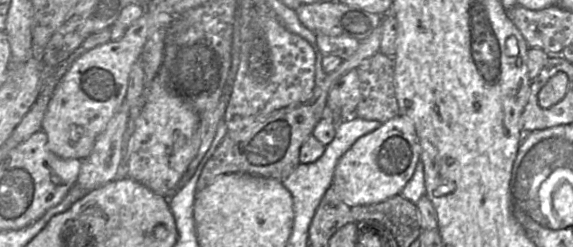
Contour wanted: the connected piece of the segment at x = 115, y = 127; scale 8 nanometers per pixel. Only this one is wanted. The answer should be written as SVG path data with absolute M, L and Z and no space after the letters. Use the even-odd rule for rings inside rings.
M123 104L96 139L89 156L81 161L76 185L86 193L116 179L128 119Z

